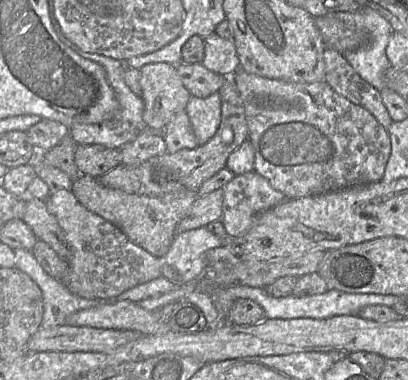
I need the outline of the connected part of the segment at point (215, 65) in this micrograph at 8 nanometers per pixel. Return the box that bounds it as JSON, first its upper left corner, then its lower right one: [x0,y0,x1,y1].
[202,32,239,76]

